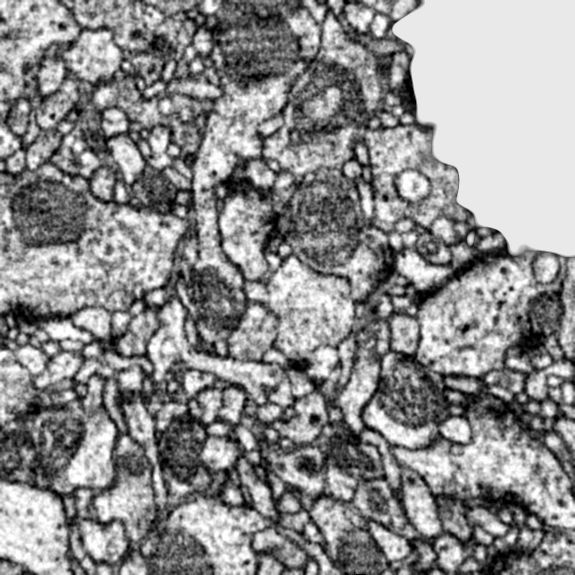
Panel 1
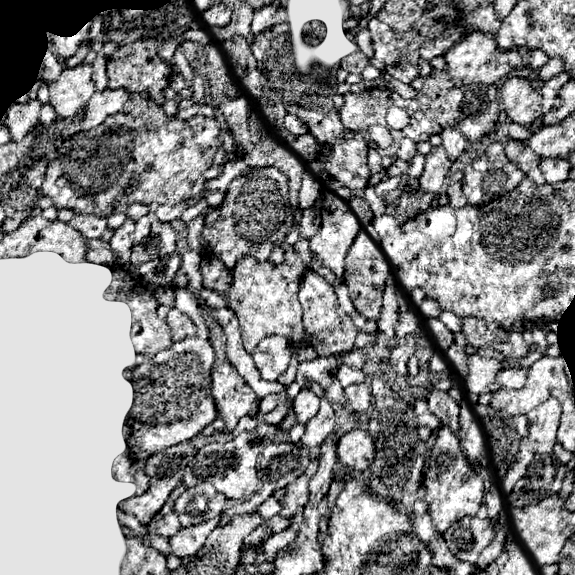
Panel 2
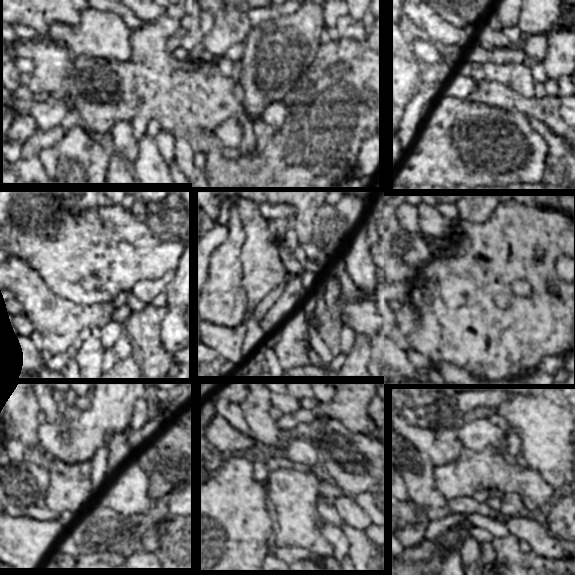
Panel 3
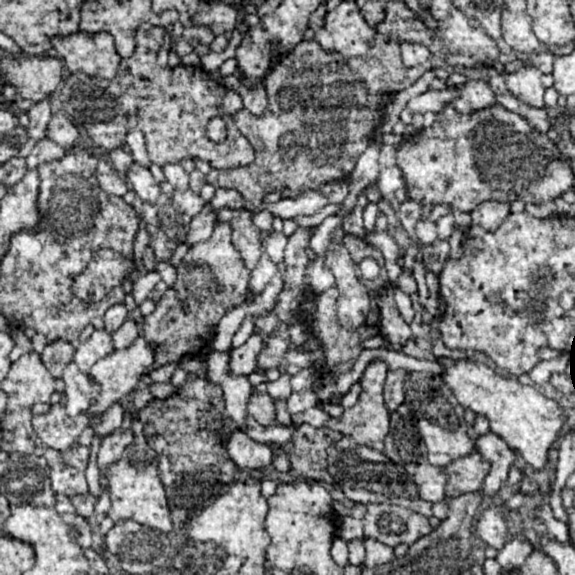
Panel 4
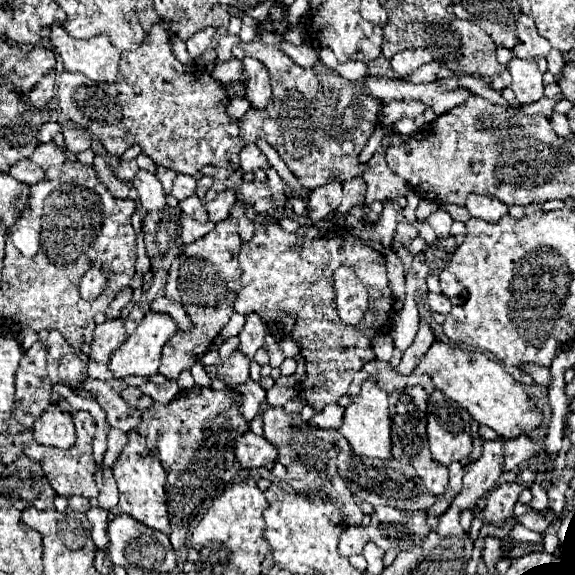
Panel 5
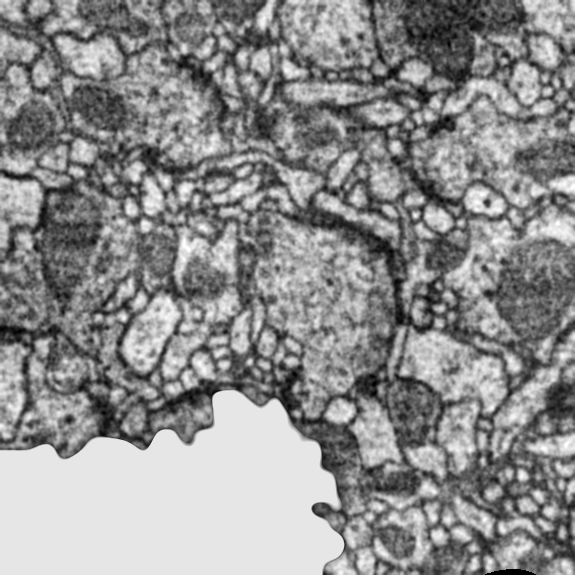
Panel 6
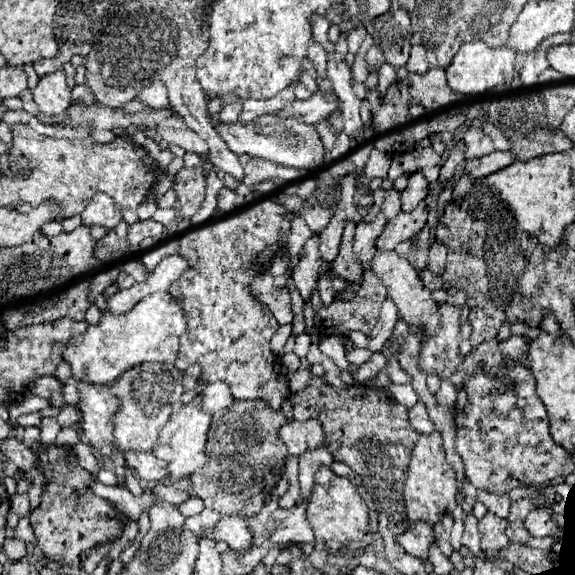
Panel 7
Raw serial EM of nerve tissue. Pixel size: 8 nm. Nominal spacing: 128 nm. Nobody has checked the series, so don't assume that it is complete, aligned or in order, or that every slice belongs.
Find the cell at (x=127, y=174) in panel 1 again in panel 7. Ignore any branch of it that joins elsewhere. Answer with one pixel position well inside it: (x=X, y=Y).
(x=417, y=189)

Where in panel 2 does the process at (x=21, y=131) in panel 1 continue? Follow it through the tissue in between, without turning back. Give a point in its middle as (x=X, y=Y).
(x=570, y=96)

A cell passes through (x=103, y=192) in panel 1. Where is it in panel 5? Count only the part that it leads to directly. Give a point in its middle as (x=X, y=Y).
(x=120, y=190)

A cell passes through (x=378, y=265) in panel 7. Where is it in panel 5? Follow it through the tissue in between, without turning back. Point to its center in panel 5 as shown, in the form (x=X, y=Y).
(x=141, y=355)

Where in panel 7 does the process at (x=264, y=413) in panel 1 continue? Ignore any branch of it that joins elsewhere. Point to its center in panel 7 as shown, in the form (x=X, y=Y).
(x=215, y=395)

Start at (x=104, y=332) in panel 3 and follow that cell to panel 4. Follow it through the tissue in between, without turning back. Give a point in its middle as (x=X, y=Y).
(x=114, y=318)

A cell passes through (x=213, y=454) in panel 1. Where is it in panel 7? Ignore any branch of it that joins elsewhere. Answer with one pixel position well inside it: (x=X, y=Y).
(x=298, y=437)

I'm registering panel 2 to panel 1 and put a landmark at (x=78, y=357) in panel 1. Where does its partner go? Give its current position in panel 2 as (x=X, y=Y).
(x=481, y=369)

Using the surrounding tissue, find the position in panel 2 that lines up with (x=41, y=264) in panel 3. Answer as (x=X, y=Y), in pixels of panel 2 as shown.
(x=518, y=277)

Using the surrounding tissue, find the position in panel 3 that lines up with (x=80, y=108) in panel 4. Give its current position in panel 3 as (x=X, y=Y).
(x=82, y=92)

